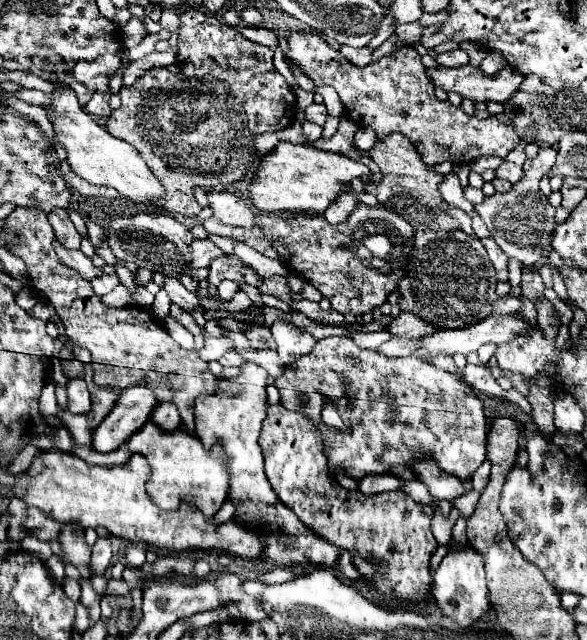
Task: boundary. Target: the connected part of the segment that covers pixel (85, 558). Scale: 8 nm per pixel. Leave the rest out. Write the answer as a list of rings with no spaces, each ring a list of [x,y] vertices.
[[[63,525],[61,527],[61,533],[59,533],[59,541],[61,541],[61,547],[63,547],[63,561],[69,561],[73,565],[79,567],[81,575],[83,577],[89,577],[89,555],[91,555],[91,549],[87,547],[85,539],[83,539],[83,529],[79,529],[79,535],[73,533],[73,527],[71,525]]]

